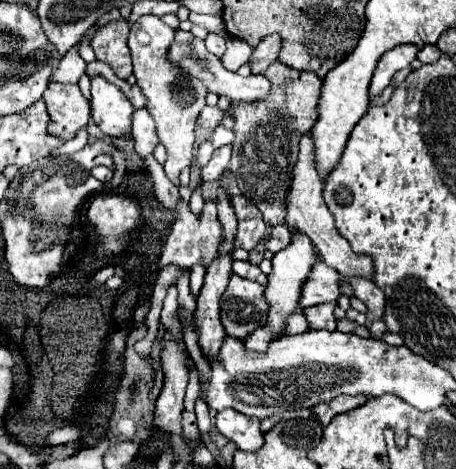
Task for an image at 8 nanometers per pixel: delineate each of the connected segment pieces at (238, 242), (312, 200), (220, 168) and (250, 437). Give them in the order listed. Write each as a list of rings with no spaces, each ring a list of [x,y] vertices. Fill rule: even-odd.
[[[231,196],[239,226],[237,226],[237,236],[235,236],[235,248],[245,248],[253,250],[255,244],[259,244],[267,236],[267,228],[263,222],[261,212],[241,196]]]
[[[305,132],[301,136],[301,142],[299,142],[297,166],[293,170],[293,186],[289,186],[289,194],[287,194],[285,226],[289,230],[299,230],[301,234],[305,234],[313,242],[313,246],[319,252],[319,256],[329,266],[333,266],[341,276],[363,276],[367,280],[373,280],[373,274],[375,274],[373,260],[369,260],[367,254],[353,252],[349,242],[345,238],[341,238],[341,234],[335,230],[333,214],[325,206],[321,190],[323,190],[321,176],[317,174],[317,168],[313,166],[313,138],[309,138],[309,132]]]
[[[221,146],[213,152],[207,166],[201,168],[201,180],[203,182],[215,182],[221,178],[221,174],[227,170],[227,164],[231,160],[231,146]]]
[[[235,410],[217,412],[217,430],[233,440],[237,448],[245,452],[255,452],[263,446],[263,434],[259,430],[259,418],[249,418],[245,414],[237,414]]]

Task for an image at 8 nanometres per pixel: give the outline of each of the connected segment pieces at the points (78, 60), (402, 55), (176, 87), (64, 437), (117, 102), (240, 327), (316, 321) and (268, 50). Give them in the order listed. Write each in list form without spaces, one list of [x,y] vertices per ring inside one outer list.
[[[73,46],[65,58],[61,58],[61,66],[57,66],[53,78],[49,78],[51,82],[77,82],[85,74],[85,60],[79,56],[77,48],[79,46]]]
[[[395,46],[387,50],[387,54],[381,56],[381,62],[377,62],[373,82],[369,82],[369,100],[377,98],[383,92],[383,88],[391,82],[395,72],[409,68],[409,64],[417,58],[417,52],[419,52],[417,46]]]
[[[141,16],[131,26],[129,34],[129,50],[133,58],[133,74],[137,78],[139,88],[147,96],[149,104],[147,110],[155,120],[159,140],[167,148],[167,162],[165,162],[165,174],[167,178],[179,186],[179,174],[183,168],[191,166],[193,162],[193,142],[195,142],[195,118],[205,106],[205,84],[197,78],[189,78],[181,66],[173,66],[169,62],[167,52],[173,42],[175,30],[167,26],[159,16]]]
[[[64,426],[51,432],[48,436],[49,443],[53,446],[65,444],[80,439],[82,431],[77,426]]]
[[[101,76],[91,78],[91,108],[93,122],[103,134],[111,138],[131,136],[131,118],[135,108],[115,84]]]
[[[231,276],[229,286],[221,298],[221,322],[229,336],[247,338],[261,322],[265,322],[265,314],[269,312],[269,304],[265,302],[265,288],[257,282]]]
[[[327,302],[327,304],[317,304],[305,310],[305,316],[309,320],[311,328],[323,328],[323,330],[335,330],[337,318],[335,318],[335,306],[337,302]]]
[[[271,34],[265,36],[255,48],[253,54],[249,58],[249,66],[251,66],[251,74],[261,74],[265,72],[265,68],[277,60],[281,48],[281,36],[279,34]]]

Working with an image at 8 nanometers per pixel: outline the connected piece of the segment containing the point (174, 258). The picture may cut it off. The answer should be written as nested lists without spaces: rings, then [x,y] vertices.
[[[215,200],[205,202],[205,208],[203,208],[201,216],[195,216],[185,202],[179,202],[179,218],[175,220],[173,230],[167,236],[167,242],[163,246],[163,252],[159,256],[159,268],[165,268],[165,266],[191,268],[197,262],[201,262],[203,266],[209,266],[211,260],[217,256],[219,240],[221,240],[221,224],[217,220]]]

